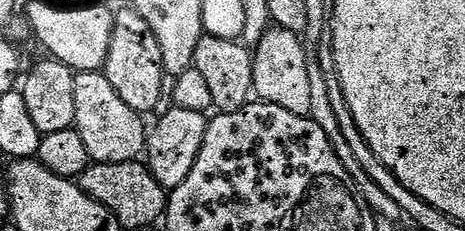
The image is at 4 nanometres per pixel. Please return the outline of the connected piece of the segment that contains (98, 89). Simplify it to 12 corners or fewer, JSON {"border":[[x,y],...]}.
{"border":[[103,70],[74,81],[75,131],[92,163],[139,160],[146,123]]}

